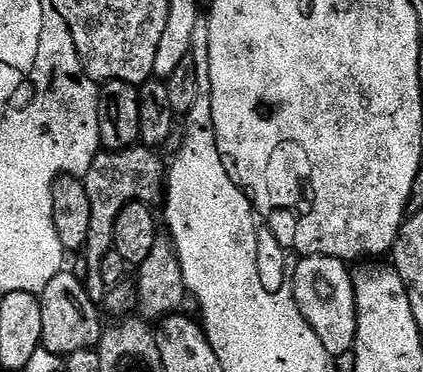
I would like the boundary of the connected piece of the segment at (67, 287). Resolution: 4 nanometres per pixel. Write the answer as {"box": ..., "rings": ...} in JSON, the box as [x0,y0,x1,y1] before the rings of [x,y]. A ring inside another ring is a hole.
{"box":[41,271,105,355],"rings":[[[64,271],[49,279],[49,283],[41,290],[42,348],[51,353],[68,355],[98,346],[105,332],[105,325],[99,322],[100,306],[95,304],[87,294],[87,286],[79,281],[70,271]]]}

